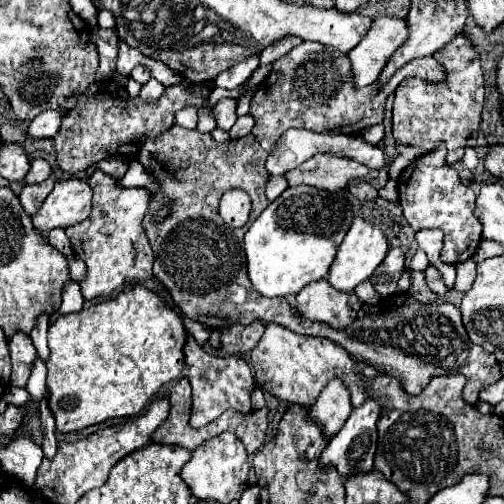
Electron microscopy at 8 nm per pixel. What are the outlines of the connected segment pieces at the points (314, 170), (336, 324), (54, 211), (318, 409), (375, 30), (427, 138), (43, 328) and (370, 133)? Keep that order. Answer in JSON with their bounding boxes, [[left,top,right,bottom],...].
[[285,154,369,192],[295,280,361,330],[33,178,91,232],[307,380,353,440],[347,18,407,88],[391,36,483,166],[29,314,49,360],[361,124,384,145]]

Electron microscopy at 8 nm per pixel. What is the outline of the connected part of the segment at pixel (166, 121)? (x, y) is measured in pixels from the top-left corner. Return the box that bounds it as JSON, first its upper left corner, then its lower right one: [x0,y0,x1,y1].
[55,80,203,176]

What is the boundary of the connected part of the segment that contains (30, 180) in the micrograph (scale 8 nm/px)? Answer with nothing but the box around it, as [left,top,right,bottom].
[23,158,51,184]

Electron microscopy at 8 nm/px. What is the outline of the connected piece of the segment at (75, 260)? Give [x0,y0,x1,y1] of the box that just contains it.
[66,254,87,283]

